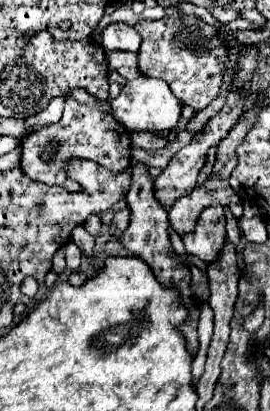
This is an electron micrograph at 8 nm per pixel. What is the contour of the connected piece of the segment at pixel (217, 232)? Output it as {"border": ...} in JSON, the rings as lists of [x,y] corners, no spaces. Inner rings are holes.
{"border":[[[222,205],[206,207],[196,221],[196,229],[192,233],[182,235],[186,251],[206,263],[212,263],[212,259],[216,259],[216,251],[220,251],[220,243],[224,243],[226,239],[224,223],[226,219]]]}

